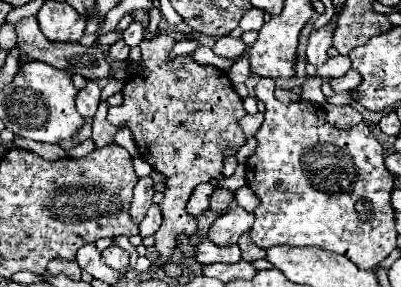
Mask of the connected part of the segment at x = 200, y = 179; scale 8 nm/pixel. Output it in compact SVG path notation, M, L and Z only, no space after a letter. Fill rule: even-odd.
M172 35L142 41L140 49L144 65L140 67L140 73L126 79L126 85L122 87L122 105L108 109L108 121L112 125L126 125L132 131L140 157L166 177L164 199L160 201L164 221L154 233L154 247L158 249L162 263L166 263L176 249L176 237L180 233L196 233L196 219L186 213L188 197L196 185L208 183L222 173L226 149L238 151L244 145L244 133L236 121L246 115L242 99L234 91L226 71L200 65L190 55L170 59L174 43L176 39Z

